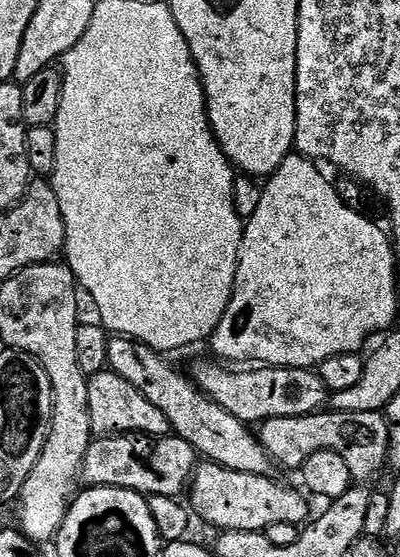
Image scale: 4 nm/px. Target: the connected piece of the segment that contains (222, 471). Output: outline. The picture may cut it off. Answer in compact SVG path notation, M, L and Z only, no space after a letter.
M214 461L198 464L187 486L187 498L189 497L190 501L188 504L192 512L196 516L198 513L207 524L214 525L217 531L260 533L275 523L300 526L310 516L309 505L305 502L306 494L301 493L280 485L273 477L231 471L227 467L217 465Z

